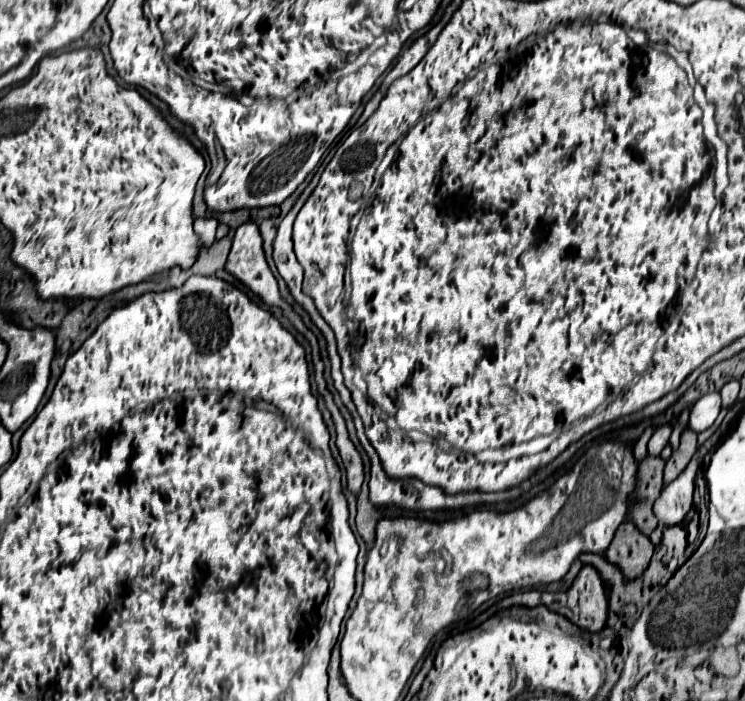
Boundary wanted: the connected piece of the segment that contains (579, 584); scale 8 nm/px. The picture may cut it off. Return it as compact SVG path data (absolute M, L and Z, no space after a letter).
M590 564L582 566L566 592L540 596L540 602L588 632L600 632L606 624L608 600L604 596L602 578Z

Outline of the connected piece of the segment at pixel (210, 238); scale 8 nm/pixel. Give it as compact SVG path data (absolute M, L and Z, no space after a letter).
M197 218L194 220L194 231L202 244L205 246L211 246L213 244L217 225L218 221L215 218Z

